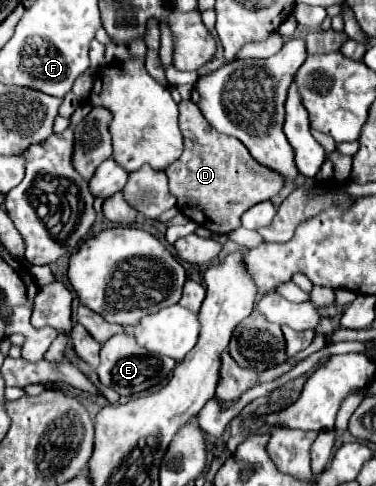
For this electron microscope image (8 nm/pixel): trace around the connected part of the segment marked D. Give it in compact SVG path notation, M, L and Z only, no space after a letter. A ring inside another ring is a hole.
M192 101L180 103L180 131L184 137L184 151L178 161L166 169L170 191L178 199L180 213L214 235L238 229L244 211L260 201L272 199L284 187L284 179L276 171L254 161L236 137L216 133Z

